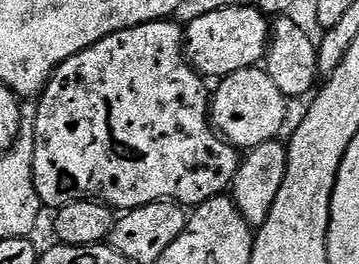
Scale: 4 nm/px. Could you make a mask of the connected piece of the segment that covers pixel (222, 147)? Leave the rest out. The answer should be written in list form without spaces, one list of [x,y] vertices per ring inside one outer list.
[[[178,21],[146,22],[140,26],[118,30],[105,36],[97,44],[93,44],[87,50],[77,52],[56,68],[35,106],[35,151],[31,161],[31,171],[35,177],[37,196],[44,207],[58,208],[68,206],[71,202],[98,200],[107,203],[119,212],[136,210],[145,204],[154,202],[177,202],[184,208],[194,208],[213,196],[227,194],[230,191],[233,176],[237,176],[241,154],[230,142],[220,137],[215,127],[211,125],[209,86],[203,75],[188,64],[187,55],[183,53],[184,41],[185,30]]]

